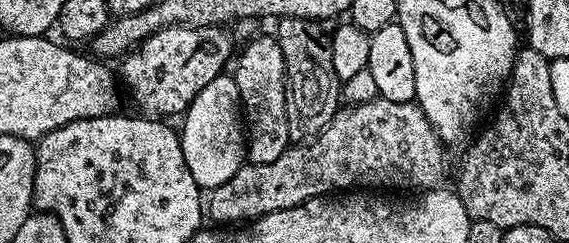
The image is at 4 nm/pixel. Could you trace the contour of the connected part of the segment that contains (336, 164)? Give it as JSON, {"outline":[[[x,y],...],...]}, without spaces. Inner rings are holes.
{"outline":[[[377,97],[370,101],[366,101],[365,103],[344,105],[336,112],[335,117],[330,121],[330,125],[326,125],[326,129],[322,129],[316,134],[315,139],[305,142],[303,145],[290,145],[282,153],[282,157],[278,157],[278,161],[270,161],[269,163],[245,162],[244,166],[238,169],[238,173],[234,173],[234,177],[230,177],[230,181],[226,181],[222,185],[211,188],[209,195],[212,196],[210,196],[209,199],[207,196],[206,199],[206,215],[207,218],[209,215],[209,217],[216,223],[232,223],[228,225],[240,225],[245,221],[255,221],[262,218],[262,216],[269,215],[275,211],[297,207],[306,202],[307,199],[328,197],[333,193],[348,193],[353,189],[384,189],[380,187],[397,187],[397,189],[400,190],[397,192],[400,193],[416,193],[421,189],[436,189],[441,186],[440,178],[444,175],[444,154],[446,154],[444,144],[440,142],[440,139],[436,135],[436,130],[430,125],[426,113],[422,113],[419,103],[415,101],[411,103],[399,103],[398,101],[386,101],[385,99]]]}

